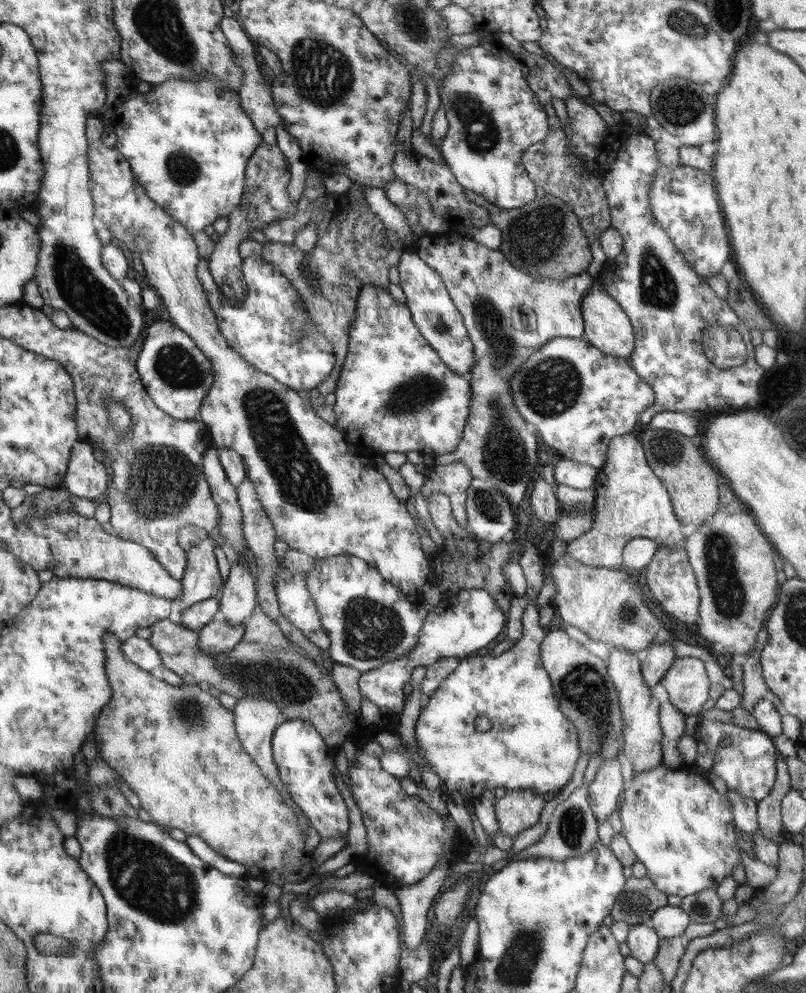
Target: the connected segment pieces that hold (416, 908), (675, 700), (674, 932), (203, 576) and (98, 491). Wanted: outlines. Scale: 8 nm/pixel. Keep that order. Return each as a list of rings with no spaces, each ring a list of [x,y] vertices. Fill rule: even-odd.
[[[442,859],[420,882],[395,889],[402,912],[404,940],[409,950],[423,942],[428,928],[428,910],[432,908],[448,873],[449,864]]]
[[[676,657],[672,666],[666,671],[664,678],[661,680],[660,686],[668,693],[670,703],[686,715],[700,715],[701,708],[710,699],[710,679],[708,679],[706,674],[704,662],[696,657]]]
[[[666,905],[652,913],[650,925],[661,939],[671,939],[682,936],[690,923],[690,917],[684,909]]]
[[[213,535],[186,550],[188,564],[182,579],[183,596],[175,601],[181,616],[193,604],[220,597],[223,582],[214,555],[212,538]]]
[[[82,440],[74,444],[63,484],[74,496],[98,501],[105,496],[110,476],[102,461],[93,457],[94,450],[91,444]]]

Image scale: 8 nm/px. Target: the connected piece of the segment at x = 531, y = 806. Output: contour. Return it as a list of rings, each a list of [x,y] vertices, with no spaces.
[[[530,789],[505,791],[504,796],[493,802],[499,830],[515,839],[540,820],[544,805],[544,795],[539,792]]]

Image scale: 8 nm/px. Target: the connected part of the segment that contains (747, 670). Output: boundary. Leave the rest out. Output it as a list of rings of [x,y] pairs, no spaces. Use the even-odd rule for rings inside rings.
[[[760,651],[752,653],[743,665],[744,694],[741,696],[742,701],[739,706],[748,712],[751,712],[760,700],[769,696],[768,686],[762,676],[759,656]]]

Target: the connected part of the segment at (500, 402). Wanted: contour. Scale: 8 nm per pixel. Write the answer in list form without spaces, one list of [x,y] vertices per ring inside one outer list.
[[[456,228],[444,233],[426,234],[417,242],[414,251],[441,276],[453,303],[462,315],[474,348],[474,364],[467,376],[471,386],[469,417],[463,428],[463,435],[454,452],[433,457],[431,464],[466,464],[473,478],[493,484],[515,507],[524,498],[528,482],[536,477],[538,436],[516,408],[509,380],[543,344],[553,338],[584,338],[585,326],[580,305],[584,294],[591,289],[595,279],[585,271],[576,276],[569,276],[566,280],[534,280],[523,269],[516,268],[506,260],[502,252],[478,244]]]

